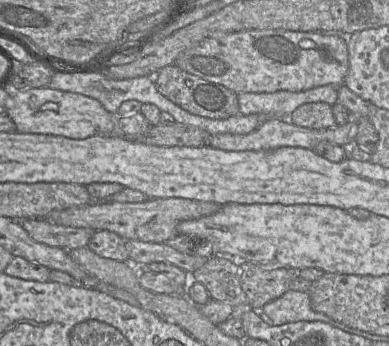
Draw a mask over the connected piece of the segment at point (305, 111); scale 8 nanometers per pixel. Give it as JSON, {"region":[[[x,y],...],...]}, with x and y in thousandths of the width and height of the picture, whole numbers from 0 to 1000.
{"region":[[[835,295],[779,301],[748,327],[743,347],[763,364],[812,376],[864,361],[853,306]]]}

